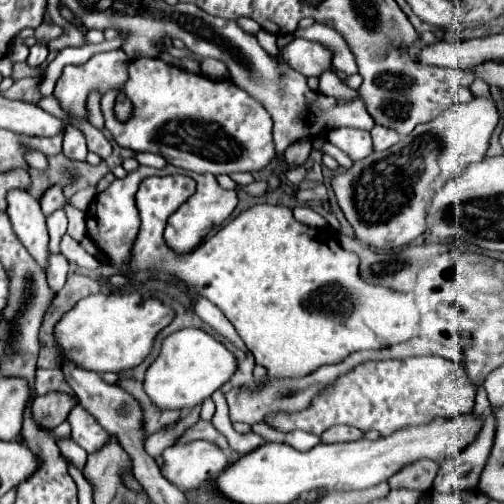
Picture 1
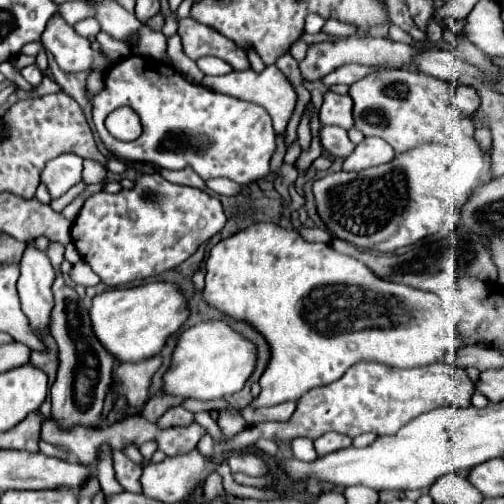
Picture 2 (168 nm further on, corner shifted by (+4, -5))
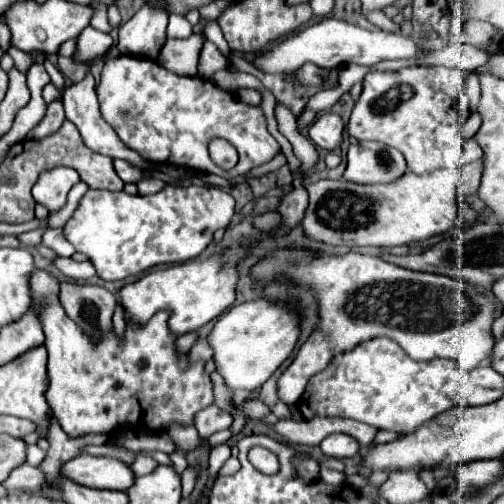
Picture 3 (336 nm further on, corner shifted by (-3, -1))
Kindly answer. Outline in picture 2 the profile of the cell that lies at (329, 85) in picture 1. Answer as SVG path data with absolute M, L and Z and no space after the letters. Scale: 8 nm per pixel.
M326 92L324 104L320 108L320 124L322 126L332 124L332 126L350 130L352 128L352 98Z

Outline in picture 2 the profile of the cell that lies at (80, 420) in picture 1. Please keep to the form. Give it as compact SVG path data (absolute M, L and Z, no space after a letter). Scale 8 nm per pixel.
M114 450L114 470L116 470L116 480L120 482L120 486L124 490L140 494L140 482L138 482L140 474L142 474L140 464L132 462L128 456Z

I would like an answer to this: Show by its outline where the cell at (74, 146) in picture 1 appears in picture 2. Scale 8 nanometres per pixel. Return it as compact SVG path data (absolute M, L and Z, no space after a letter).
M62 154L46 164L40 172L40 182L48 188L52 200L66 194L74 184L80 182L82 176L82 160L72 154Z

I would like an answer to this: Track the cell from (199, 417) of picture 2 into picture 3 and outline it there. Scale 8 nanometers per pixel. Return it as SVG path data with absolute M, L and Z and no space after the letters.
M35 268L31 274L31 300L33 312L41 322L45 334L45 348L49 352L49 386L47 386L47 402L53 410L53 416L59 420L61 428L69 436L83 436L89 432L115 432L119 428L135 426L135 408L139 406L141 414L137 424L147 430L167 430L171 422L193 424L195 412L207 408L213 402L213 388L209 376L203 374L203 362L189 364L187 356L179 356L175 352L175 334L167 328L167 312L157 312L147 324L133 326L129 324L125 330L125 338L119 340L115 332L105 334L103 342L93 344L89 336L81 332L81 328L67 318L61 302L59 302L59 280L43 270Z

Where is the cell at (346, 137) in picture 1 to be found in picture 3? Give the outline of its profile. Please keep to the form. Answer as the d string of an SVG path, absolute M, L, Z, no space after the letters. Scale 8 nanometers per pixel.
M323 114L309 128L309 138L325 150L335 150L343 142L343 120L337 114Z

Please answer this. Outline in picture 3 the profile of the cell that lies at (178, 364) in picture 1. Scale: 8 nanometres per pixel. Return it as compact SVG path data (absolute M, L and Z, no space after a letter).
M255 300L255 302L231 306L227 312L223 312L217 318L213 330L209 332L207 342L213 348L215 370L223 376L225 384L235 392L253 392L253 390L261 388L261 384L287 360L297 338L299 338L299 320L289 310L289 306L273 304L273 302L267 302L267 300Z

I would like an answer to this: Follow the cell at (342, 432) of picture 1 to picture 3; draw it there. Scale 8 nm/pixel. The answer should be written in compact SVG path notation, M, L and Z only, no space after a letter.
M331 434L319 444L319 448L323 450L325 456L331 456L331 458L351 458L359 454L361 444L349 434Z

